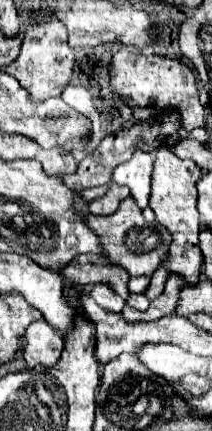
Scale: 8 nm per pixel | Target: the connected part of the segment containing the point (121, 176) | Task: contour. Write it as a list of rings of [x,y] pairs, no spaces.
[[[137,149],[129,161],[121,163],[113,171],[113,183],[129,187],[131,197],[137,201],[141,209],[149,205],[151,177],[153,177],[153,155],[141,149]]]

